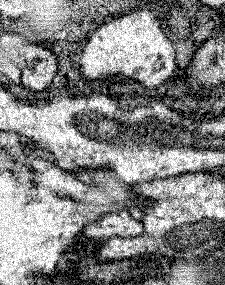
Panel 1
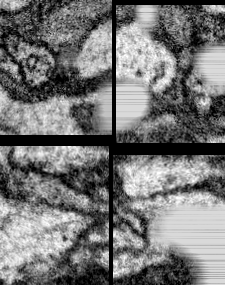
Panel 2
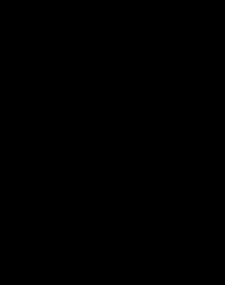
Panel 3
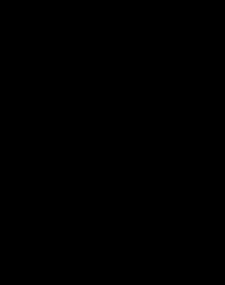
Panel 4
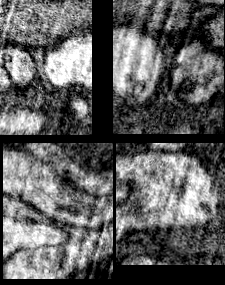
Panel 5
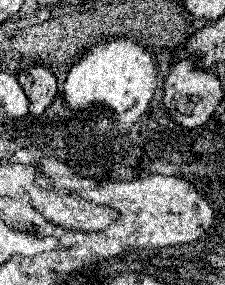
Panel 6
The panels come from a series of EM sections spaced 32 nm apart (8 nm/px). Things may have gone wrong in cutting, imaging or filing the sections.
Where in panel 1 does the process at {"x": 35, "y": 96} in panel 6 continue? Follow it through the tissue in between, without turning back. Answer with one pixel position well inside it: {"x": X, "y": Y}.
{"x": 37, "y": 63}

